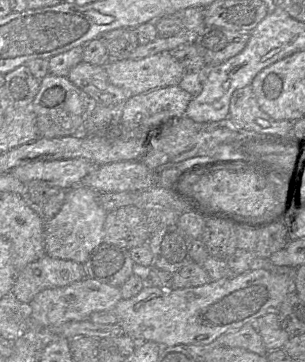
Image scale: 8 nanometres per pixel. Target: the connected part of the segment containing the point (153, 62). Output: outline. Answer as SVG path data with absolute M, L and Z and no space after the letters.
M170 51L142 59L110 60L104 68L109 82L130 95L179 85L185 74Z

